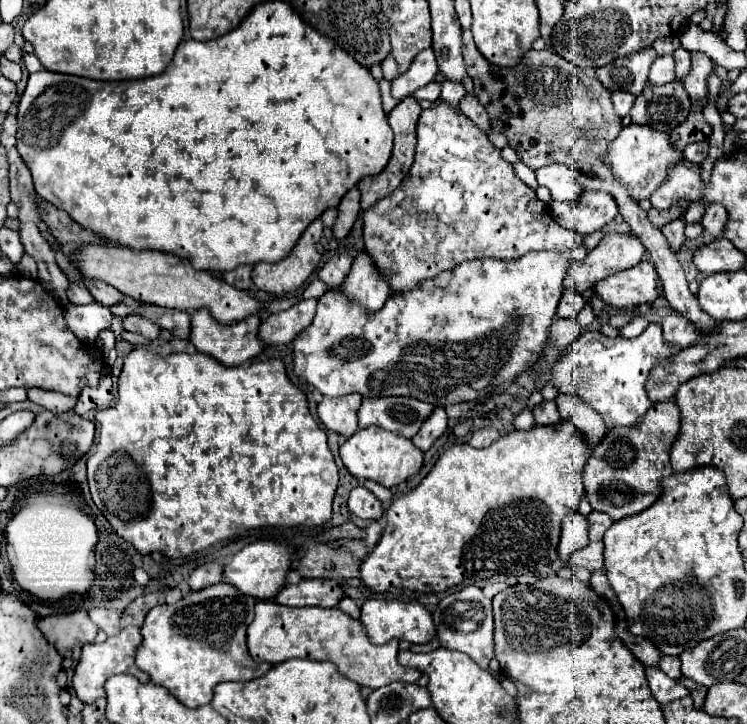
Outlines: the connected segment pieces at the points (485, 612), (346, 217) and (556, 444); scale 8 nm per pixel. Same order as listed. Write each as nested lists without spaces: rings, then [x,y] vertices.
[[[468,585],[458,593],[446,595],[440,601],[438,609],[434,611],[434,623],[436,623],[438,639],[440,639],[442,647],[462,651],[462,653],[470,655],[470,659],[476,661],[482,669],[488,669],[488,665],[494,657],[494,641],[492,641],[494,621],[492,621],[492,601],[488,597],[484,597],[482,589]]]
[[[354,187],[344,195],[344,199],[338,205],[338,219],[332,227],[332,233],[338,241],[342,241],[350,233],[358,213],[360,213],[360,191]]]
[[[560,421],[558,425],[534,425],[528,431],[510,431],[506,435],[502,435],[498,441],[494,441],[490,447],[486,449],[474,449],[470,445],[452,445],[450,449],[446,449],[440,459],[436,461],[436,465],[432,467],[432,471],[422,479],[422,483],[414,489],[410,489],[406,495],[396,497],[390,505],[390,509],[386,511],[386,529],[378,541],[378,545],[372,549],[372,553],[364,559],[360,573],[362,579],[366,583],[366,587],[370,591],[376,593],[384,593],[390,587],[398,587],[398,589],[412,589],[412,591],[434,591],[434,593],[444,593],[454,585],[460,585],[468,579],[488,579],[494,575],[520,575],[522,571],[534,571],[534,573],[554,573],[560,571],[562,567],[566,567],[566,563],[560,559],[558,555],[558,543],[560,543],[560,525],[562,519],[574,511],[580,503],[580,499],[584,497],[584,485],[582,485],[582,473],[584,473],[584,465],[588,459],[590,447],[584,441],[582,433],[574,427],[572,421]]]

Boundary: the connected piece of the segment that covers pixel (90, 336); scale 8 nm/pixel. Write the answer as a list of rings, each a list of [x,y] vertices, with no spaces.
[[[98,301],[88,303],[88,305],[70,303],[64,309],[64,319],[80,343],[92,345],[92,343],[96,343],[98,333],[110,327],[112,313],[108,307],[100,305]]]

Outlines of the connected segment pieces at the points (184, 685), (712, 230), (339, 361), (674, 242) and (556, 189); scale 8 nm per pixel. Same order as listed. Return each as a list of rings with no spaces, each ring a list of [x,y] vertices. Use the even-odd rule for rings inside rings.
[[[216,583],[200,591],[190,591],[174,605],[154,607],[142,625],[142,643],[136,649],[136,665],[150,675],[156,685],[166,687],[186,707],[200,707],[212,701],[212,689],[222,681],[252,681],[272,665],[258,663],[246,647],[246,629],[254,619],[256,599],[240,593],[230,583]]]
[[[710,203],[710,205],[706,207],[704,217],[702,217],[702,225],[704,225],[704,229],[706,229],[710,235],[722,237],[722,227],[726,225],[726,219],[728,219],[726,209],[724,209],[722,205],[718,205],[718,203]]]
[[[542,251],[540,253],[528,253],[528,255],[512,259],[512,261],[492,259],[492,257],[470,259],[466,263],[460,263],[452,271],[440,273],[434,279],[426,279],[424,283],[418,283],[418,287],[414,287],[410,291],[392,293],[388,297],[386,305],[376,313],[368,313],[364,307],[360,307],[354,301],[350,303],[350,299],[342,291],[328,291],[318,299],[318,309],[316,309],[316,315],[314,315],[310,327],[306,327],[306,331],[302,331],[294,339],[294,373],[298,377],[304,377],[310,385],[320,389],[322,395],[326,395],[326,397],[342,397],[346,393],[360,393],[362,397],[402,395],[402,397],[420,399],[420,401],[430,403],[434,407],[446,407],[446,405],[456,405],[456,403],[466,403],[466,401],[486,397],[494,389],[502,387],[508,381],[514,381],[520,373],[528,371],[538,361],[538,357],[542,355],[542,349],[548,343],[548,333],[550,333],[552,319],[556,315],[558,301],[560,301],[560,295],[562,295],[562,279],[564,279],[564,273],[566,273],[568,259],[570,259],[570,253],[542,253]]]
[[[676,219],[676,221],[668,223],[666,227],[662,227],[662,233],[664,233],[664,237],[668,239],[668,245],[670,245],[672,251],[678,251],[678,249],[684,245],[684,241],[686,241],[686,237],[684,237],[684,227],[686,227],[684,219]]]
[[[552,163],[552,165],[540,167],[536,169],[536,177],[540,185],[550,189],[554,201],[564,201],[564,203],[574,205],[578,195],[584,191],[582,185],[578,185],[576,181],[574,167],[566,163]]]

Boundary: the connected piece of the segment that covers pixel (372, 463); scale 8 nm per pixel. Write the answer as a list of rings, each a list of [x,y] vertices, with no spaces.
[[[380,427],[358,429],[344,445],[340,445],[340,457],[346,469],[356,479],[372,479],[388,489],[416,475],[424,461],[424,453],[410,439],[390,433],[386,429],[380,429]]]

